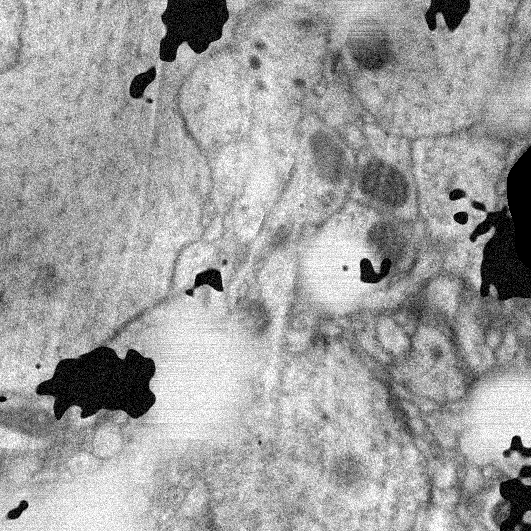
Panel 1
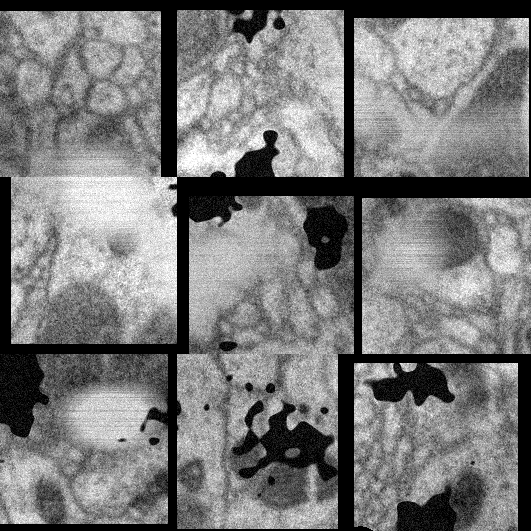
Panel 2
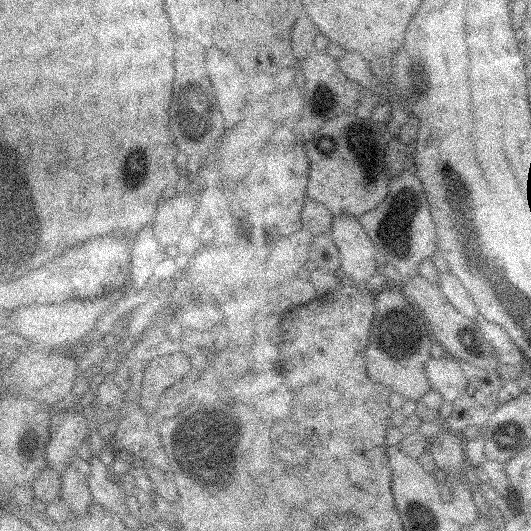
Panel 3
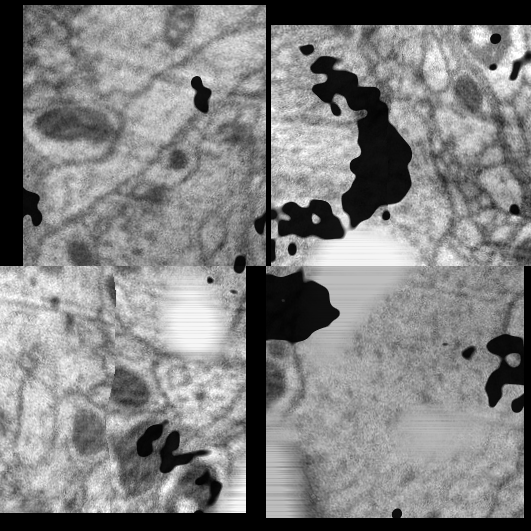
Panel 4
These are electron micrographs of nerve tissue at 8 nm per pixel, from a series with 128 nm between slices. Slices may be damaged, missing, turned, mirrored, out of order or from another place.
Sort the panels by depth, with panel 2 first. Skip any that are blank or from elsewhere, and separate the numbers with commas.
2, 3, 4, 1

